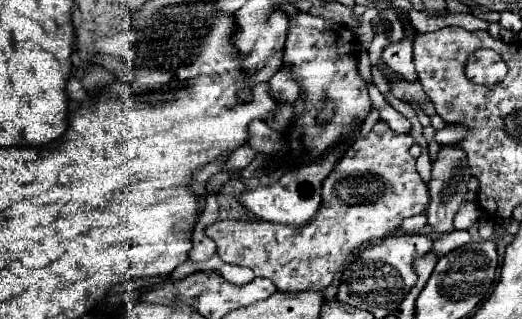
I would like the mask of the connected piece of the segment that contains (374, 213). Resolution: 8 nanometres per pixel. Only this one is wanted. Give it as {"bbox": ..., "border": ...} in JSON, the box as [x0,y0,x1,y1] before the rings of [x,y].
{"bbox":[205,119,427,291],"border":[[[379,119],[371,133],[363,139],[357,139],[345,155],[339,159],[335,169],[323,181],[323,199],[321,207],[311,221],[303,227],[287,227],[265,221],[215,221],[205,229],[205,235],[217,243],[217,255],[229,265],[241,265],[255,271],[257,277],[267,277],[275,283],[279,291],[323,291],[331,285],[337,269],[353,255],[357,249],[377,243],[393,235],[401,221],[413,215],[421,215],[427,209],[427,185],[415,169],[415,157],[409,153],[413,145],[411,135],[395,133],[387,121]]]}

